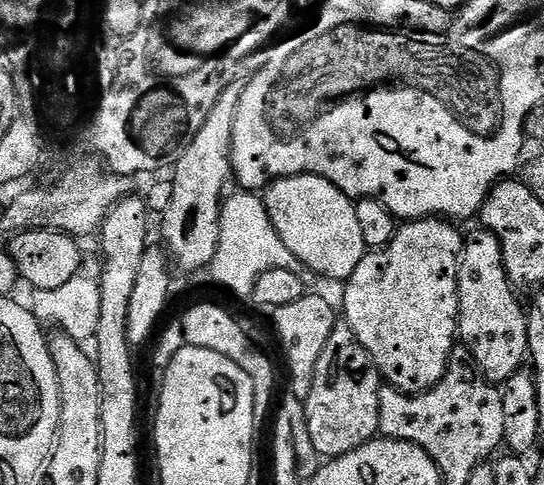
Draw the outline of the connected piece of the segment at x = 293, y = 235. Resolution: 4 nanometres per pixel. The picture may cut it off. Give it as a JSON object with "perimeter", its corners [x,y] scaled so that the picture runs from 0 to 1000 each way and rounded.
{"perimeter":[[[535,361],[493,379],[482,402],[511,489],[568,561],[638,579],[673,524],[654,421],[629,390],[583,361]]]}

